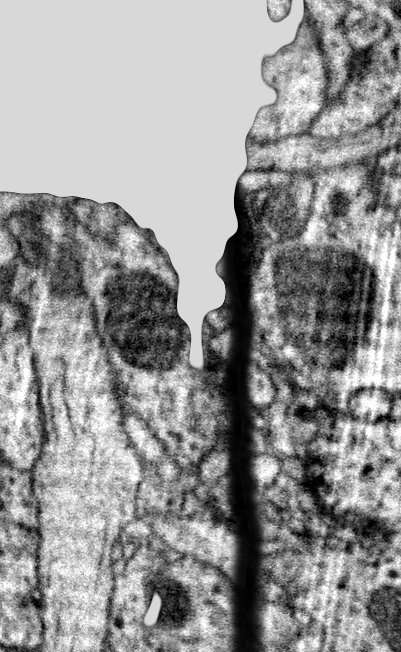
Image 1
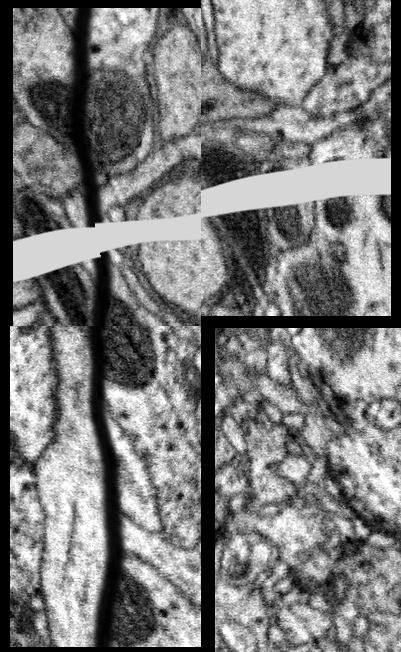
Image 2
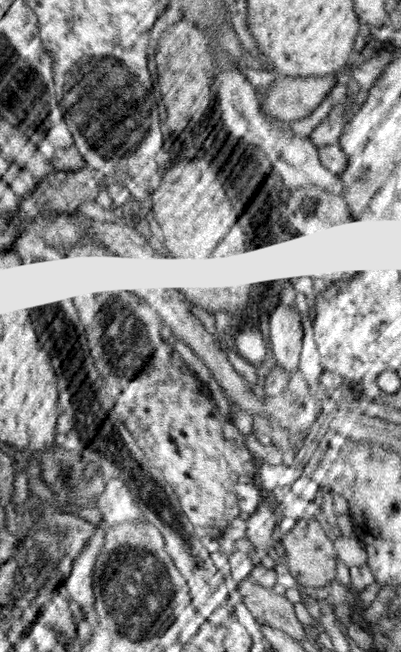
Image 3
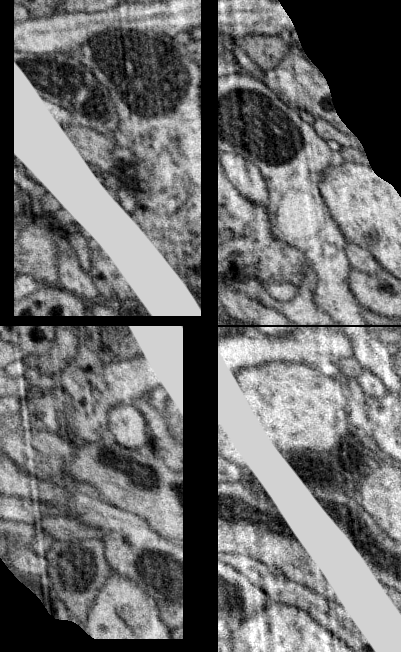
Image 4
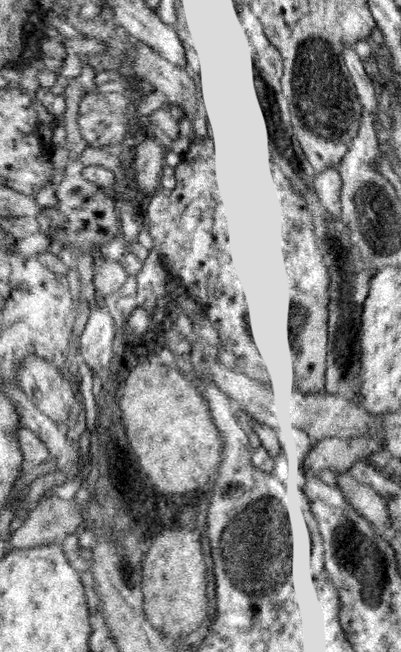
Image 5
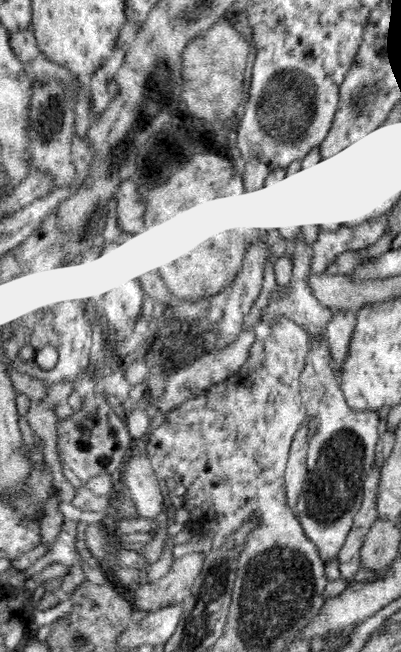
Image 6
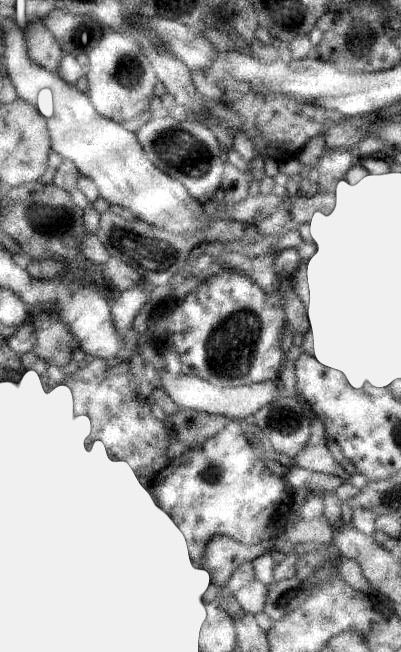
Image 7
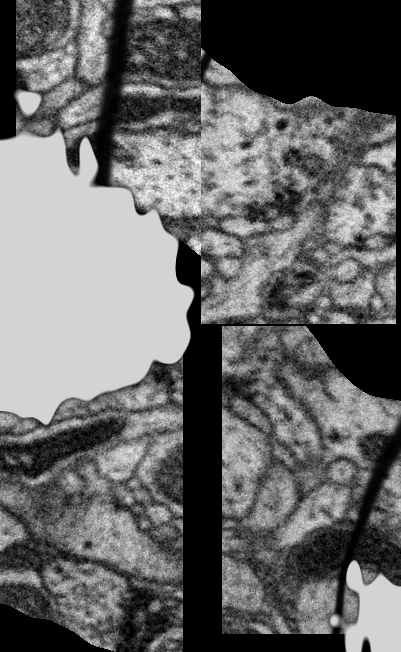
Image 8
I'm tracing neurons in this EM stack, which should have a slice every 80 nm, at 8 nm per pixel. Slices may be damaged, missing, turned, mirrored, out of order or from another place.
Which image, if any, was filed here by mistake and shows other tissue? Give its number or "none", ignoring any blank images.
7

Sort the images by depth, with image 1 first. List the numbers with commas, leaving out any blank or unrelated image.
1, 2, 8, 3, 5, 6, 4

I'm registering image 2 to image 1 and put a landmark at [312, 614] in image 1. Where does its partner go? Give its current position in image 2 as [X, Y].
[356, 613]

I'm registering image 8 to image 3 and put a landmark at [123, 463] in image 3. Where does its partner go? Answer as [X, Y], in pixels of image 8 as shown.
[69, 446]

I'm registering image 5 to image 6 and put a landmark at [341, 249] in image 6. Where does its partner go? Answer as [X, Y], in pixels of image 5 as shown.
[313, 462]

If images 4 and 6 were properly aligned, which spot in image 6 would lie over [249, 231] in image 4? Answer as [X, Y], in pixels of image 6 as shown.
[277, 401]

